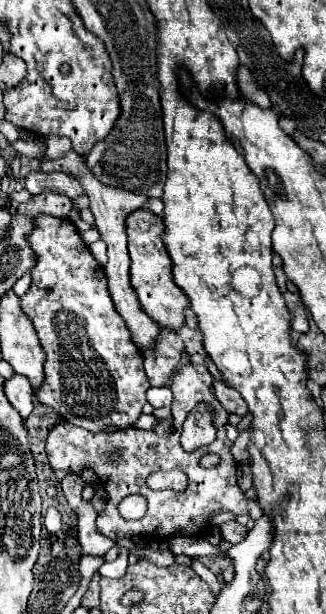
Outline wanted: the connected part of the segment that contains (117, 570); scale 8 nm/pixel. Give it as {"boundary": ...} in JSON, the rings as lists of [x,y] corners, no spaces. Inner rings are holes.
{"boundary":[[[122,549],[120,555],[118,555],[118,559],[112,561],[112,563],[106,561],[106,563],[98,569],[98,573],[100,573],[102,577],[108,577],[108,579],[120,579],[120,577],[124,577],[126,567],[128,567],[128,551]]]}

